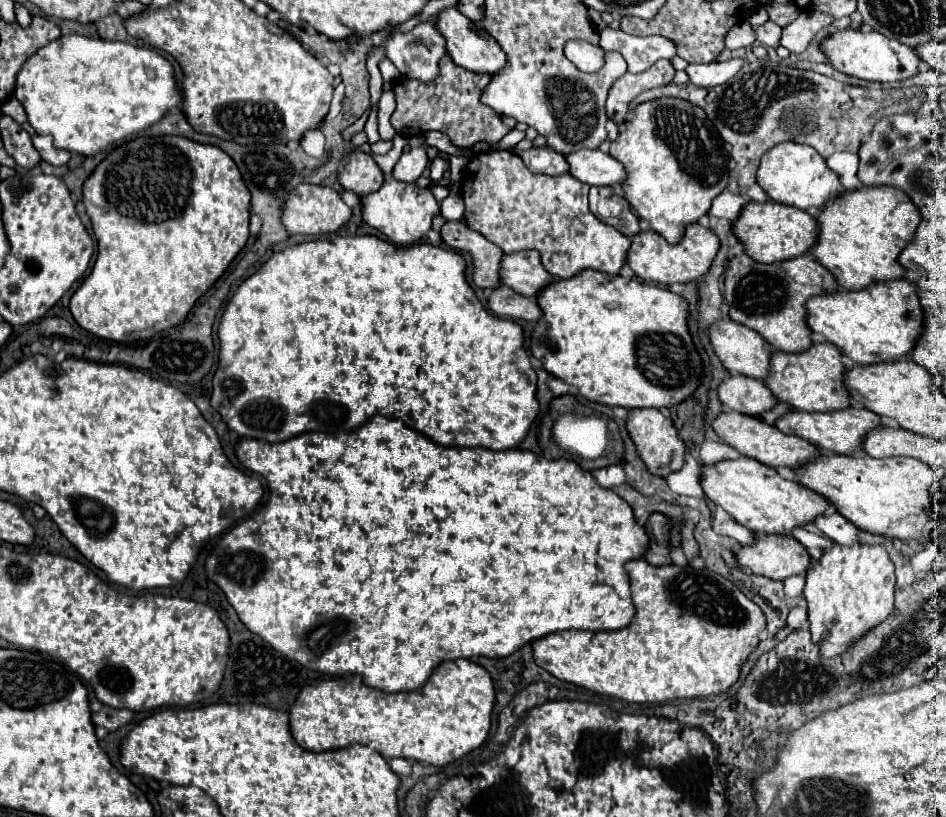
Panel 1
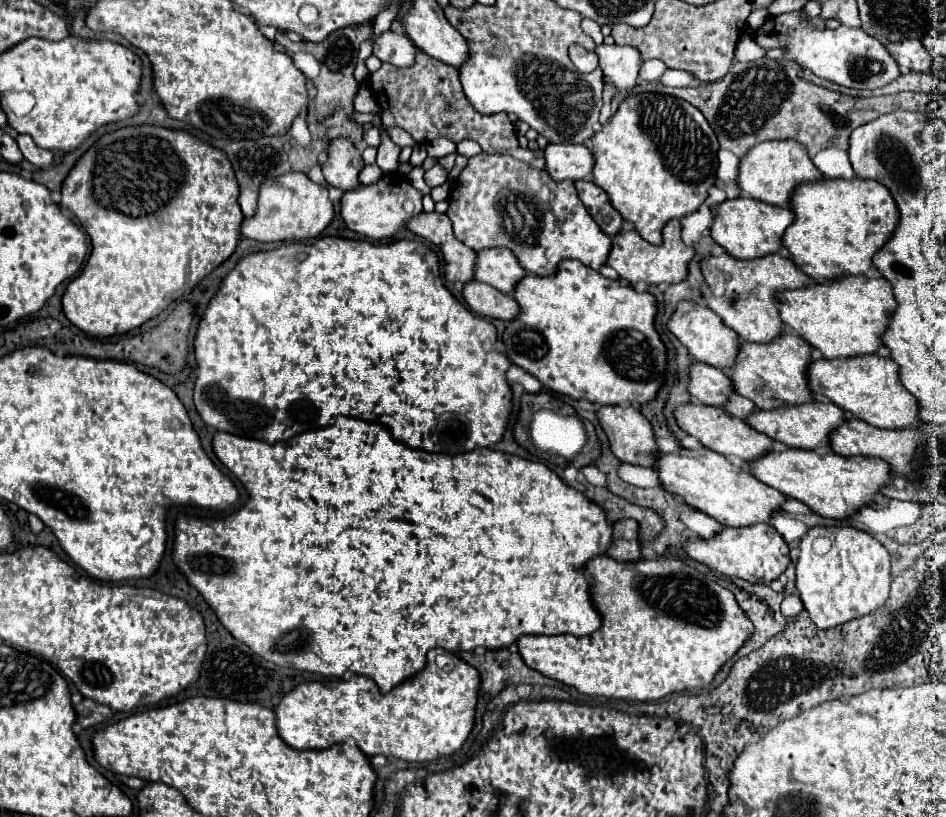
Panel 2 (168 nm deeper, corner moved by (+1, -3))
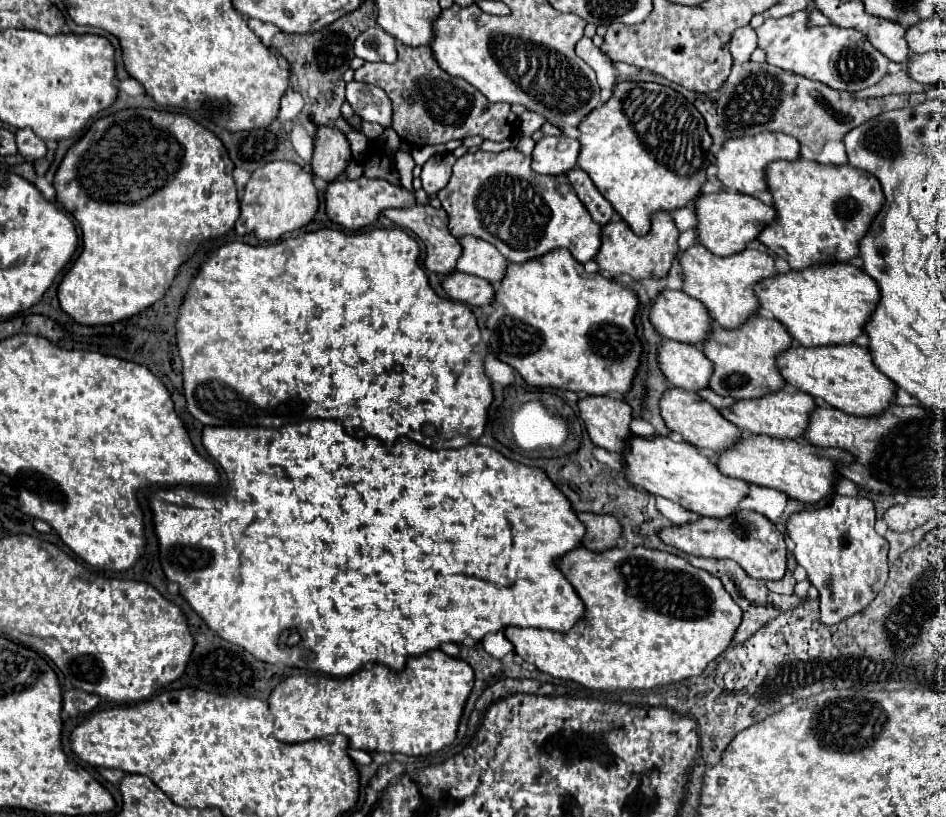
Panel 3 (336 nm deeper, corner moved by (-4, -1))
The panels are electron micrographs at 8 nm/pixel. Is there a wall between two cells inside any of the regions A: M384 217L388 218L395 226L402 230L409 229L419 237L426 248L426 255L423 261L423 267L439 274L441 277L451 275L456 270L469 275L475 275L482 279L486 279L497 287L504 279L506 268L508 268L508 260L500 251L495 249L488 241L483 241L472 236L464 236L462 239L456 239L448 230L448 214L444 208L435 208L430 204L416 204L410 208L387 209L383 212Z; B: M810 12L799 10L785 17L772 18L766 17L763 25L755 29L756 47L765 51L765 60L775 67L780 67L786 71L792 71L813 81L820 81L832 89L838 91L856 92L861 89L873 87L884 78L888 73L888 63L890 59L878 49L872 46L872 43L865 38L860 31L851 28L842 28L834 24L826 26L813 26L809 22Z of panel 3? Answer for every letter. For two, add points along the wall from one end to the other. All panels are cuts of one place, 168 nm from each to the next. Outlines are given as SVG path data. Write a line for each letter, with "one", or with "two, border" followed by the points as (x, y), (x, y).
A: two, border (459, 239), (460, 253), (456, 259), (456, 269)
B: one

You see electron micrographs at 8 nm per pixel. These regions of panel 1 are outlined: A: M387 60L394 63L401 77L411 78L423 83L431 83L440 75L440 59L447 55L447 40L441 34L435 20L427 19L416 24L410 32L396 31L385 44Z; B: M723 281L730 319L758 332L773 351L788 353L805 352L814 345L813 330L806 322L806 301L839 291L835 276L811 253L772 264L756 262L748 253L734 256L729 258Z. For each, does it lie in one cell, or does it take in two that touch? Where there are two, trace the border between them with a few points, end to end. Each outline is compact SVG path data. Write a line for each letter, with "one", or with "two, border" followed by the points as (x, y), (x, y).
A: one
B: one

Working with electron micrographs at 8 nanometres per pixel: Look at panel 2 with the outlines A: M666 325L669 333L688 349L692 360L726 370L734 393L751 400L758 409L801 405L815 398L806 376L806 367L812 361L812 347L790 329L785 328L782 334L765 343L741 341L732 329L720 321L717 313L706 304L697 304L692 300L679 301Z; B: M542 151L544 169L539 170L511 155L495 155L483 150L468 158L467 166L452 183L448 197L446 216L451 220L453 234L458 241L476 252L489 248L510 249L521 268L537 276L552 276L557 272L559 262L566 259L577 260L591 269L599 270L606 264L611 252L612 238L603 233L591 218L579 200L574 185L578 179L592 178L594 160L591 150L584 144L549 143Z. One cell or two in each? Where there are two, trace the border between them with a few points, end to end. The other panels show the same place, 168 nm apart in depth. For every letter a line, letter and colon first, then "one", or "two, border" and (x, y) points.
A: two, border (741, 341), (734, 356), (734, 361), (727, 370)
B: two, border (543, 170), (554, 180), (569, 179), (573, 182)

